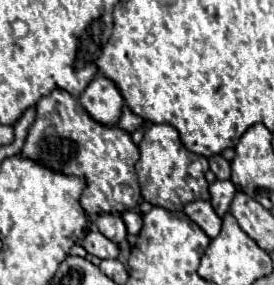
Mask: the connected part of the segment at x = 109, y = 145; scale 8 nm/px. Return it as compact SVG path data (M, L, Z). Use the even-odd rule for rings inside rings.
M54 89L50 95L38 101L38 117L28 129L20 155L56 173L84 177L86 187L80 195L80 205L88 215L124 213L134 210L140 201L138 177L134 171L140 153L130 135L120 127L96 123L78 103L78 99L64 89ZM114 187L120 187L116 195Z

